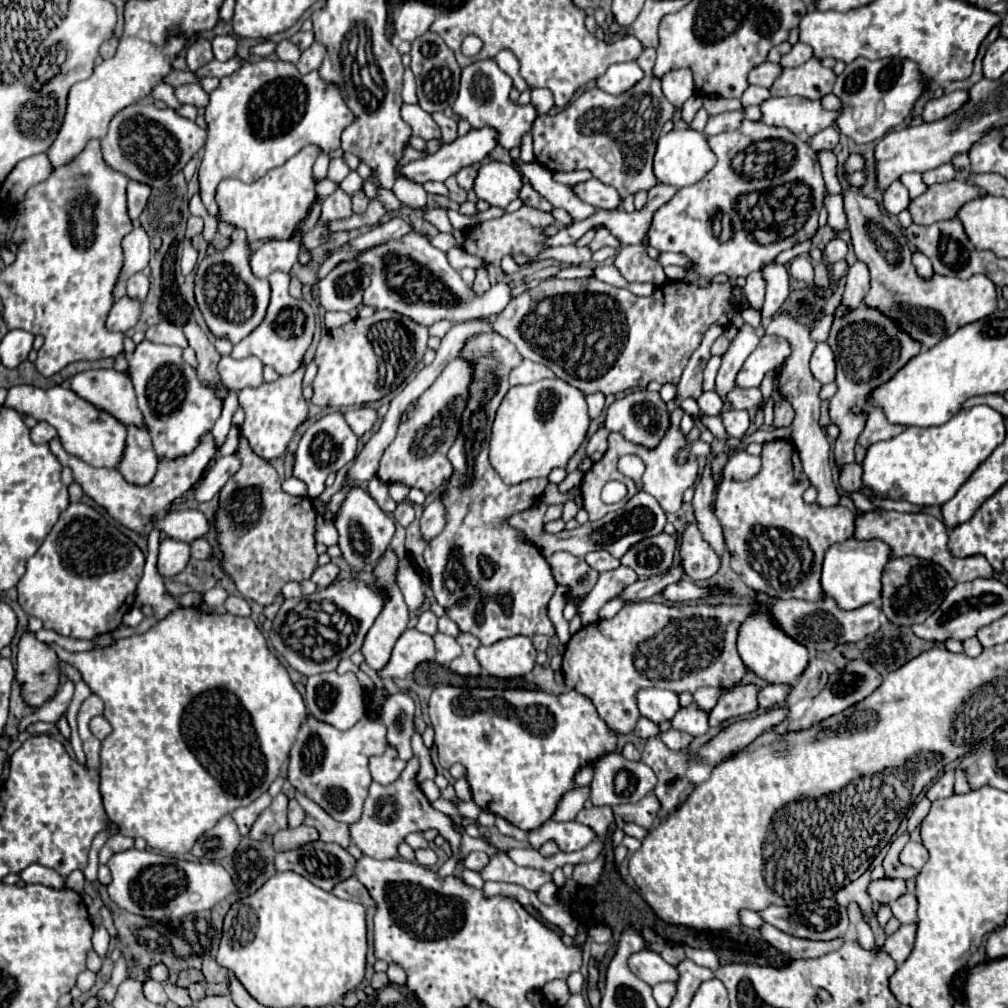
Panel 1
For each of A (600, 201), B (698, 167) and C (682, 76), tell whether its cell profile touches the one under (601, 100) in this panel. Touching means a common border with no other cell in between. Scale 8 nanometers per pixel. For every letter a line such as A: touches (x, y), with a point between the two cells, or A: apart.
A: touches (609, 185)
B: touches (653, 159)
C: touches (665, 95)

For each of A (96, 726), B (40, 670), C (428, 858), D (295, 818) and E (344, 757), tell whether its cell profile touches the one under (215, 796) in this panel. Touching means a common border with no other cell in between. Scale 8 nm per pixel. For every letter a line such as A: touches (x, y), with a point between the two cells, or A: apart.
A: touches (108, 723)
B: touches (53, 650)
C: apart
D: apart
E: touches (295, 740)

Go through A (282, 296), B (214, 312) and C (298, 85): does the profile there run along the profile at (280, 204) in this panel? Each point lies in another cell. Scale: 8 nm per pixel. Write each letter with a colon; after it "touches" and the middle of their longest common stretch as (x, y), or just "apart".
A: apart
B: touches (240, 227)
C: touches (256, 180)

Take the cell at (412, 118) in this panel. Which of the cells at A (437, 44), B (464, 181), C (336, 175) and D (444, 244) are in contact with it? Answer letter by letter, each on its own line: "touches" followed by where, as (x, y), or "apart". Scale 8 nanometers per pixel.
A: touches (423, 109)
B: apart
C: apart
D: apart

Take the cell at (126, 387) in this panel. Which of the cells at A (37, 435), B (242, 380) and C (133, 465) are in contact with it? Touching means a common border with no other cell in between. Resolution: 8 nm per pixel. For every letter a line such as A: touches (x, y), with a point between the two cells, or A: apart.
A: apart
B: apart
C: touches (135, 424)

